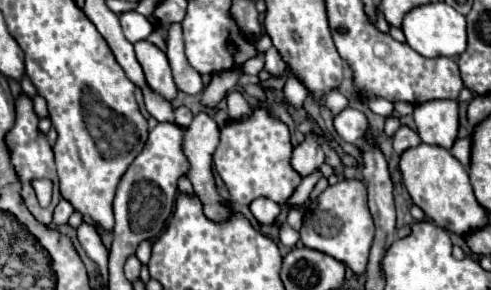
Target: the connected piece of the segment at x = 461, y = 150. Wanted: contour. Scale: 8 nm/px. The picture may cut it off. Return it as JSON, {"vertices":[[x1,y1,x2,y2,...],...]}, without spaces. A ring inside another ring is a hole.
{"vertices":[[472,133,464,139,456,139,454,147,450,149,450,153,464,165,468,167,470,165,470,159,472,159]]}

